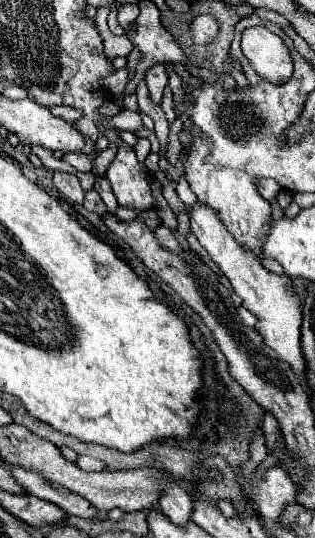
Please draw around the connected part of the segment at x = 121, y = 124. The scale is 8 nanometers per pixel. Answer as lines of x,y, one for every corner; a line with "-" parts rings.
124,109
119,114
99,122
99,127
133,132
143,127
143,123
137,112

